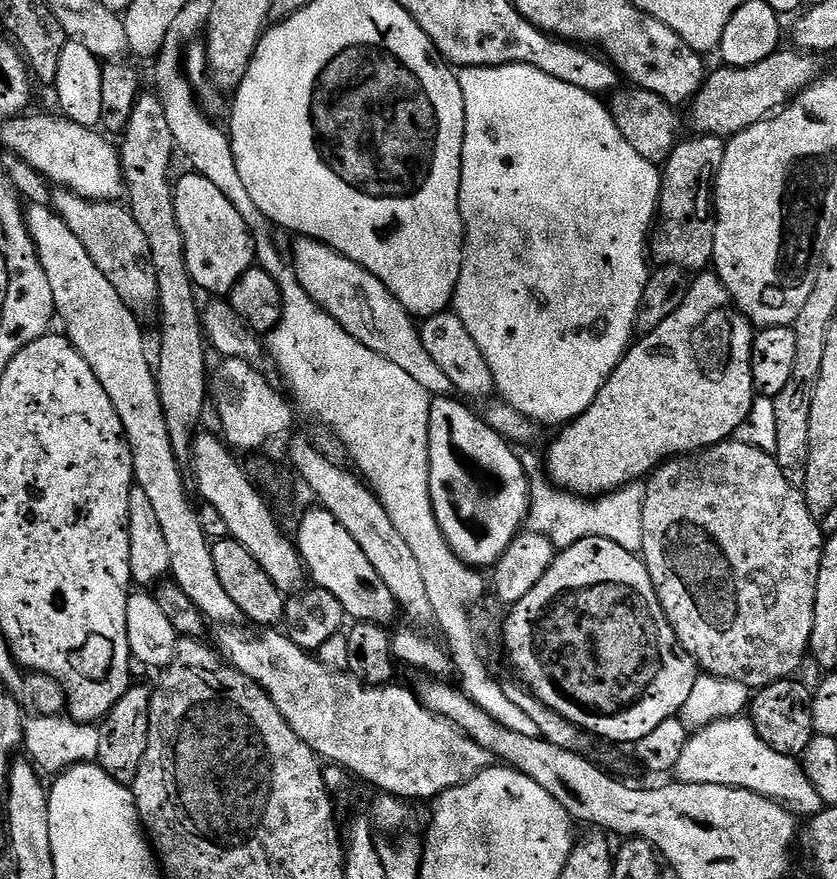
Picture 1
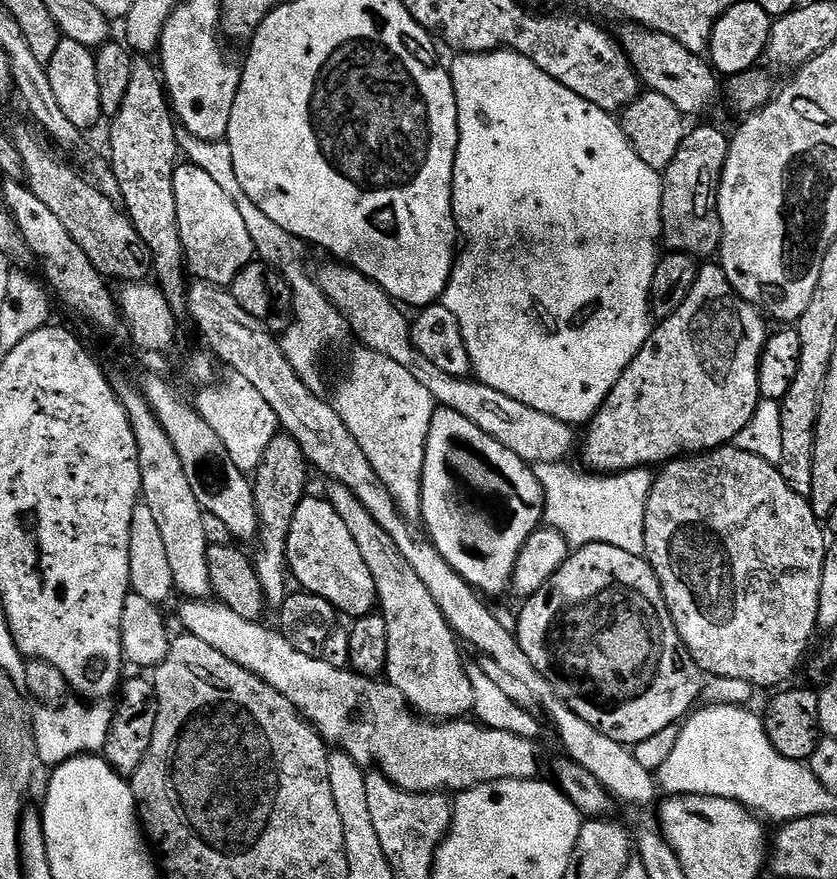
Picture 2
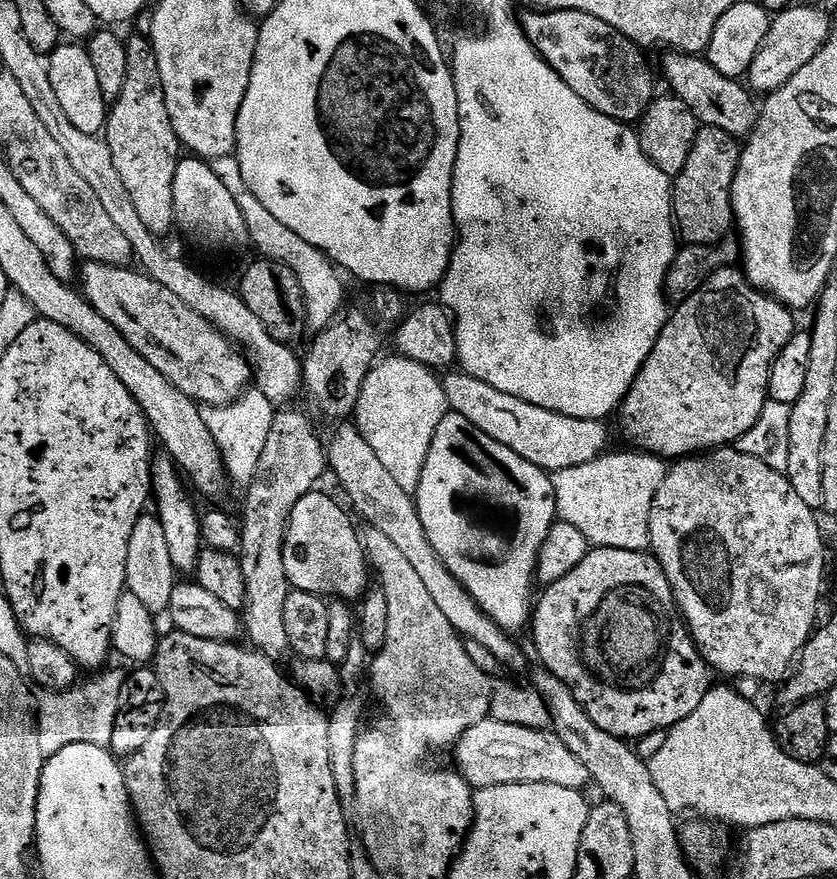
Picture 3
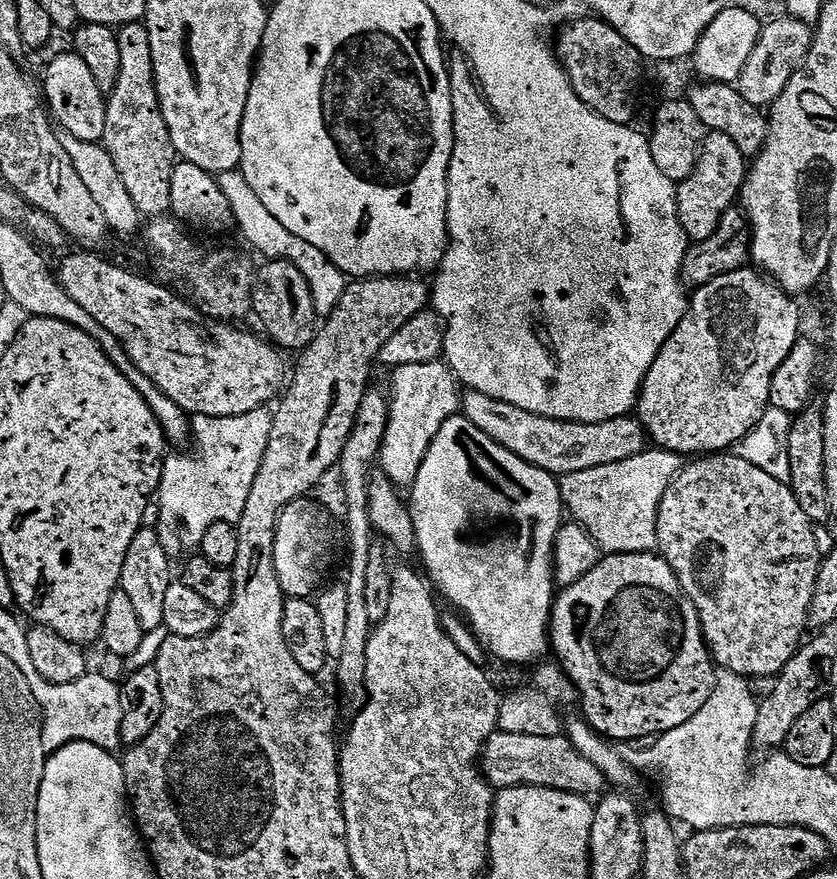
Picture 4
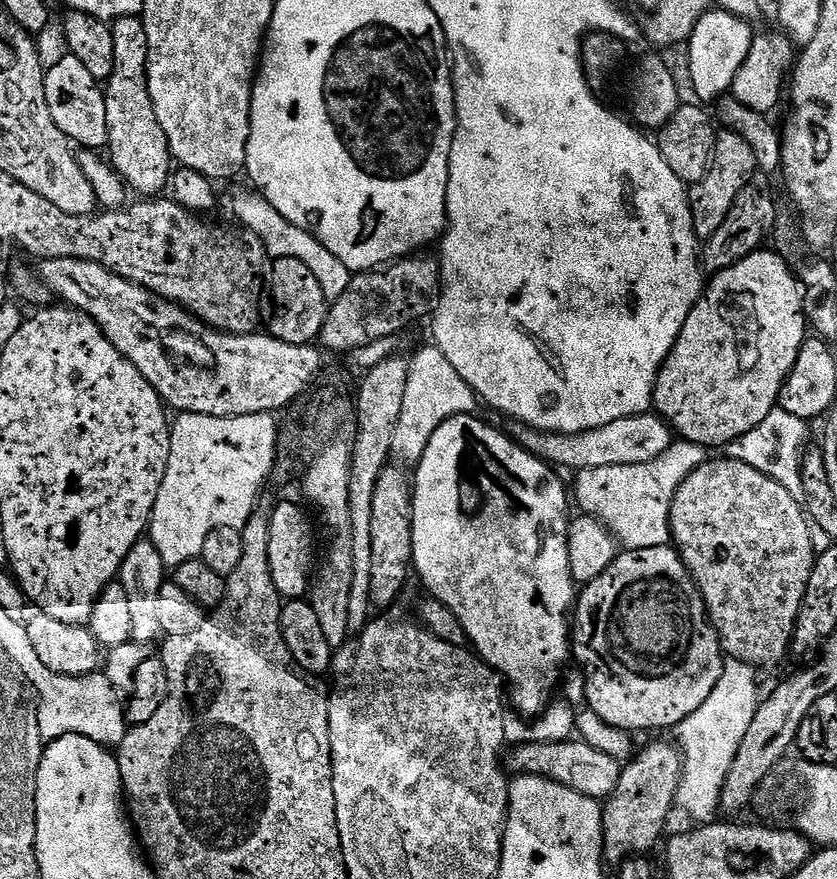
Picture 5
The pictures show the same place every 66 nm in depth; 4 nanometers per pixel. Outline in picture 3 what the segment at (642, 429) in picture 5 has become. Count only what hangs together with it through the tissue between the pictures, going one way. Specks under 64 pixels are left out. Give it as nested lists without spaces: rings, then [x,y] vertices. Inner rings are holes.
[[[467,374],[459,375],[445,375],[442,380],[449,409],[455,415],[466,418],[470,426],[478,426],[478,430],[494,438],[494,442],[502,442],[506,450],[514,450],[518,458],[534,462],[534,466],[543,472],[551,474],[570,470],[570,466],[586,466],[586,462],[594,462],[609,451],[609,425],[605,421],[570,418],[566,414],[522,402],[522,398],[514,398],[514,394],[502,394],[502,390],[494,390],[490,382],[482,382]]]

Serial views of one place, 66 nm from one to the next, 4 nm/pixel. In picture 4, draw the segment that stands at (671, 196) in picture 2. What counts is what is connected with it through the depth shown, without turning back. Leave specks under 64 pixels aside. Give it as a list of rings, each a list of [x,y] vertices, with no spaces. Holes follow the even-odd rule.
[[[708,132],[705,135],[704,149],[700,152],[698,166],[694,174],[690,174],[690,178],[679,181],[676,195],[680,221],[689,241],[705,240],[715,234],[722,218],[733,208],[743,193],[749,167],[749,157],[744,156],[738,142],[734,142],[730,134]]]

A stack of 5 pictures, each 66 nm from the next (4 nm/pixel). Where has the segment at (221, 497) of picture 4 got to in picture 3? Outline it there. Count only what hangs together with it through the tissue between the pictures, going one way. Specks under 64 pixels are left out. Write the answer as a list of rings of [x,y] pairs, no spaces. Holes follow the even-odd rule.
[[[258,390],[244,392],[240,399],[232,404],[220,407],[201,407],[200,413],[210,428],[210,434],[214,434],[214,442],[218,442],[220,453],[224,459],[224,466],[228,469],[228,475],[241,486],[252,483],[254,470],[258,470],[258,458],[262,458],[262,449],[266,446],[266,437],[270,435],[270,426],[274,422],[277,409]]]

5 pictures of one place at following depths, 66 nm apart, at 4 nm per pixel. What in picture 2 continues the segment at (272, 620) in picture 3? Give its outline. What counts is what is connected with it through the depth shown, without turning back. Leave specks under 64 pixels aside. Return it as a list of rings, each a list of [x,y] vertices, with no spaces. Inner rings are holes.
[[[278,434],[272,439],[270,446],[266,446],[266,454],[254,473],[254,502],[260,519],[260,549],[254,552],[254,563],[262,582],[265,601],[272,603],[273,600],[273,605],[276,606],[284,601],[284,587],[290,584],[288,535],[294,522],[294,510],[298,510],[309,491],[308,472],[310,473],[310,465],[298,441],[293,436]]]

